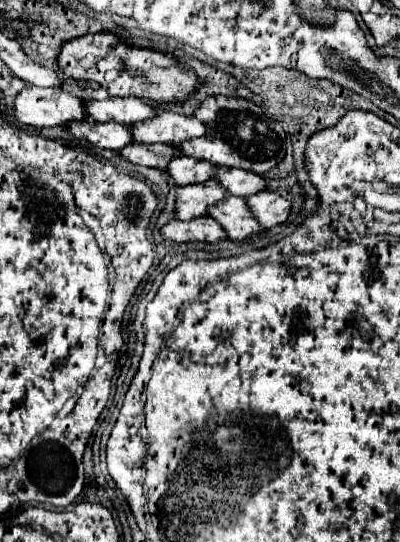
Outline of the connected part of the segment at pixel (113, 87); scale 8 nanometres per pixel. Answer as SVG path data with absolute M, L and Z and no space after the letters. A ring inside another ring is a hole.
M114 32L86 34L66 42L58 56L58 68L64 72L66 78L74 78L82 82L88 82L88 80L98 82L108 90L108 96L118 96L118 98L134 96L134 98L160 102L160 104L184 102L194 94L194 90L204 86L204 80L198 78L190 66L178 64L178 60L172 54L130 46ZM180 86L182 90L186 88L186 94L188 94L186 98L180 96Z

